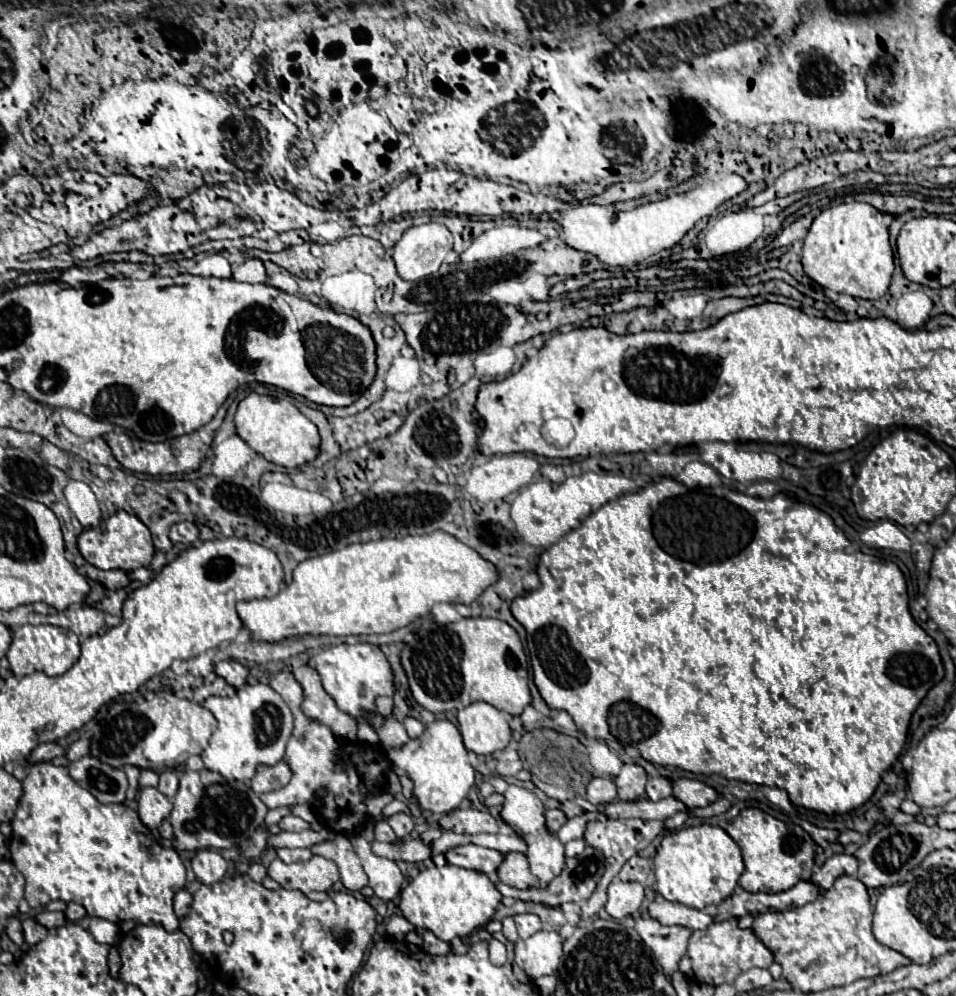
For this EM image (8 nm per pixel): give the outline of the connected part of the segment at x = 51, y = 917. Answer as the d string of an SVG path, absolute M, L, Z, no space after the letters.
M43 910L43 912L39 912L35 916L35 922L41 924L41 926L45 926L45 928L59 928L67 920L63 918L63 912L47 912L47 910Z

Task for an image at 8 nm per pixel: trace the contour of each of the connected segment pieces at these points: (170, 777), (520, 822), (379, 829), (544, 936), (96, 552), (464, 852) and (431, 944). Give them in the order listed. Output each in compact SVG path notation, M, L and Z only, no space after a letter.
M163 770L159 774L159 786L157 786L157 790L163 792L167 798L175 796L177 786L179 786L179 776L173 770Z
M513 784L505 790L503 796L505 796L505 800L503 800L499 816L505 820L507 826L513 828L517 838L521 838L527 844L525 856L529 860L529 870L533 876L537 876L541 880L543 886L547 886L557 874L561 874L561 870L565 866L565 850L563 850L563 844L559 842L559 838L545 824L543 802L531 790L521 788L521 786L513 786Z
M379 820L375 824L375 830L373 832L375 832L375 840L379 840L379 842L395 842L397 840L395 832L391 830L391 826L385 820Z
M535 932L515 944L515 964L531 978L553 974L563 956L563 938L557 932Z
M125 510L115 512L113 516L105 518L99 526L87 528L79 536L79 552L81 556L97 566L99 570L123 570L131 572L141 566L149 566L155 555L155 546L151 540L149 528L133 514L127 514Z
M463 844L449 848L445 852L445 860L453 866L461 866L467 870L479 870L487 876L495 876L495 870L499 868L499 862L503 862L503 854L497 850L489 850L475 844Z
M421 930L421 938L423 938L423 948L429 954L447 954L449 952L449 944L439 940L431 930Z

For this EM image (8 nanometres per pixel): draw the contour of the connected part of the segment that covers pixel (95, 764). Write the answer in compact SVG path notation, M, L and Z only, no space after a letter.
M85 756L69 766L69 776L101 804L123 804L127 792L127 776L123 770L103 764L99 758Z

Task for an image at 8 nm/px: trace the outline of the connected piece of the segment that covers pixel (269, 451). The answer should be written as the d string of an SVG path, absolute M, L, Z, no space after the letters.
M249 394L245 400L239 402L237 414L235 414L235 426L237 434L261 456L265 456L269 462L285 468L299 468L307 462L313 462L319 456L319 430L317 426L305 418L290 400L275 400L271 396L259 396Z

